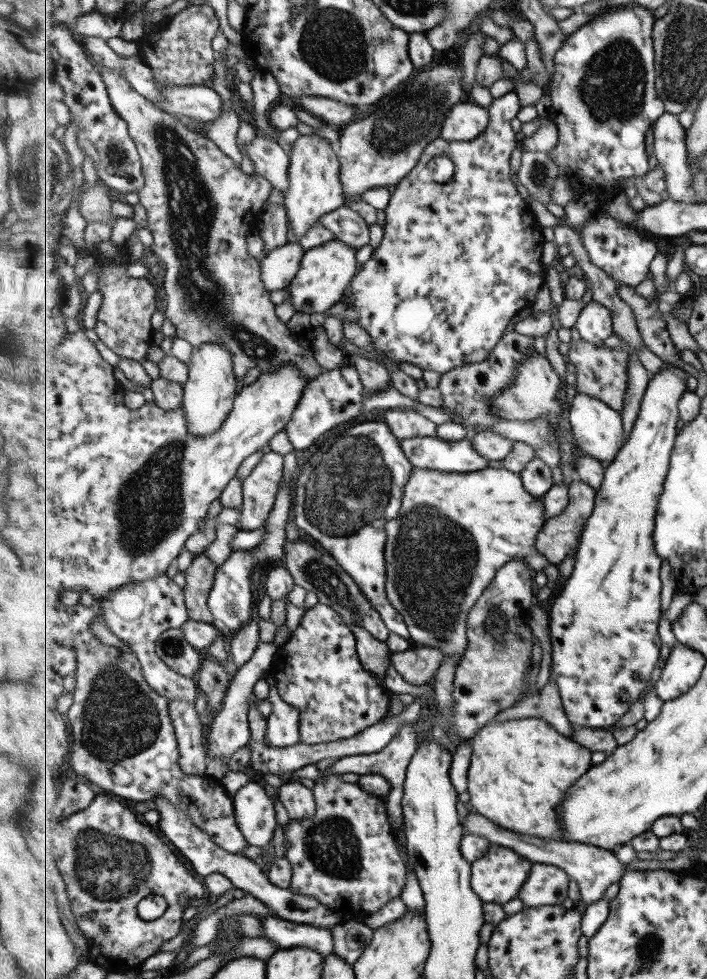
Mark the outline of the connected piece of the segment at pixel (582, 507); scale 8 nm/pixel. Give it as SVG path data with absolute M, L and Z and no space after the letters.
M581 479L572 481L570 484L570 502L565 508L565 512L559 516L551 517L541 533L538 535L536 545L538 549L549 559L553 565L561 566L561 564L572 556L572 552L578 552L582 538L583 529L586 527L588 518L596 506L597 490L589 486Z

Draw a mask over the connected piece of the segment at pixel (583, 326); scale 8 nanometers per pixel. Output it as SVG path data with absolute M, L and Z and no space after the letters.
M595 300L589 301L581 310L575 324L578 333L587 342L601 346L614 332L614 318L611 310Z

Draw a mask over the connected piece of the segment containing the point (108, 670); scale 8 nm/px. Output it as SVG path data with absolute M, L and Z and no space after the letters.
M76 598L61 604L57 620L59 630L56 639L77 651L78 669L70 681L69 699L64 705L64 713L72 726L72 751L70 774L85 777L108 793L129 799L132 803L154 800L157 795L165 795L175 806L185 811L212 839L225 850L238 854L250 844L237 824L234 811L234 797L224 787L221 780L189 776L182 771L180 748L173 719L169 718L169 699L161 696L145 680L142 664L135 653L123 652L115 646L101 644L91 632L93 618L100 614L97 605L85 606Z

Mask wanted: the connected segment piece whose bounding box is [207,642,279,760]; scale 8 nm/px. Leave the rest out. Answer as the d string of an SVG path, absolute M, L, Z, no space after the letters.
M260 642L253 658L238 672L232 679L227 696L223 701L219 712L216 712L215 720L207 724L207 747L208 760L218 756L233 756L237 750L249 744L252 740L252 729L249 724L249 714L252 708L251 698L253 697L253 687L259 679L264 678L265 670L271 670L275 653L279 646L274 642Z

